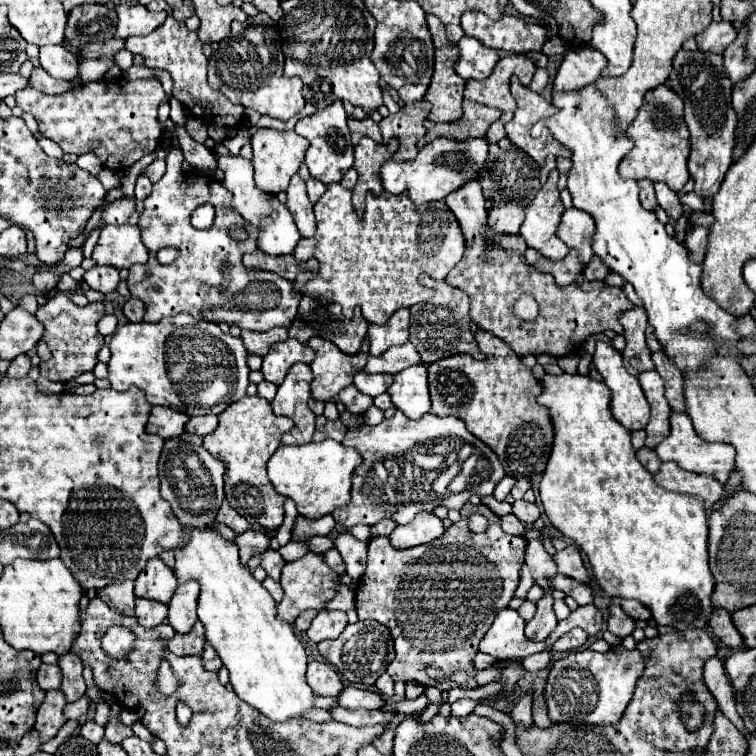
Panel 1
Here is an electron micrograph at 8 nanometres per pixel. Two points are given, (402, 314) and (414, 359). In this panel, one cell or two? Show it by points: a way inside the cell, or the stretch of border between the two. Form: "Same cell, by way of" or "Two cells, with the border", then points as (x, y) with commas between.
Two cells, with the border (370, 354), (375, 357), (380, 356), (390, 347), (404, 345), (409, 340)

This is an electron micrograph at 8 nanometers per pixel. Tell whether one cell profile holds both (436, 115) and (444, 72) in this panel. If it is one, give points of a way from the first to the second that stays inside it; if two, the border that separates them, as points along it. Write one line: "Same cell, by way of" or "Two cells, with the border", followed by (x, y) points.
Same cell, by way of (443, 94)

